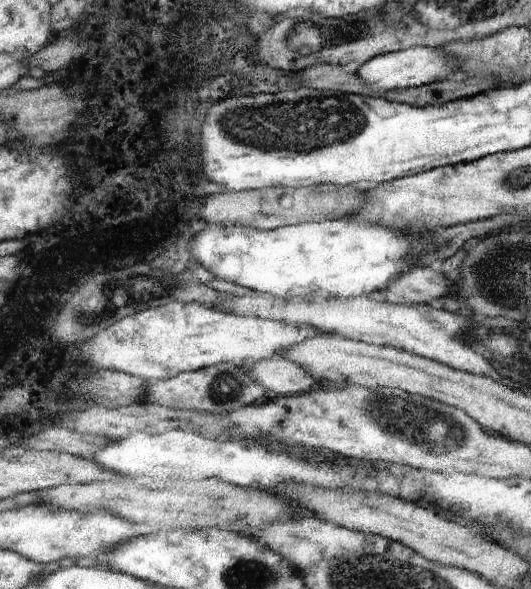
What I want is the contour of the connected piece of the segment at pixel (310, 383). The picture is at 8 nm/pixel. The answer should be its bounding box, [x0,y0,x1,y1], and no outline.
[239,355,316,396]

